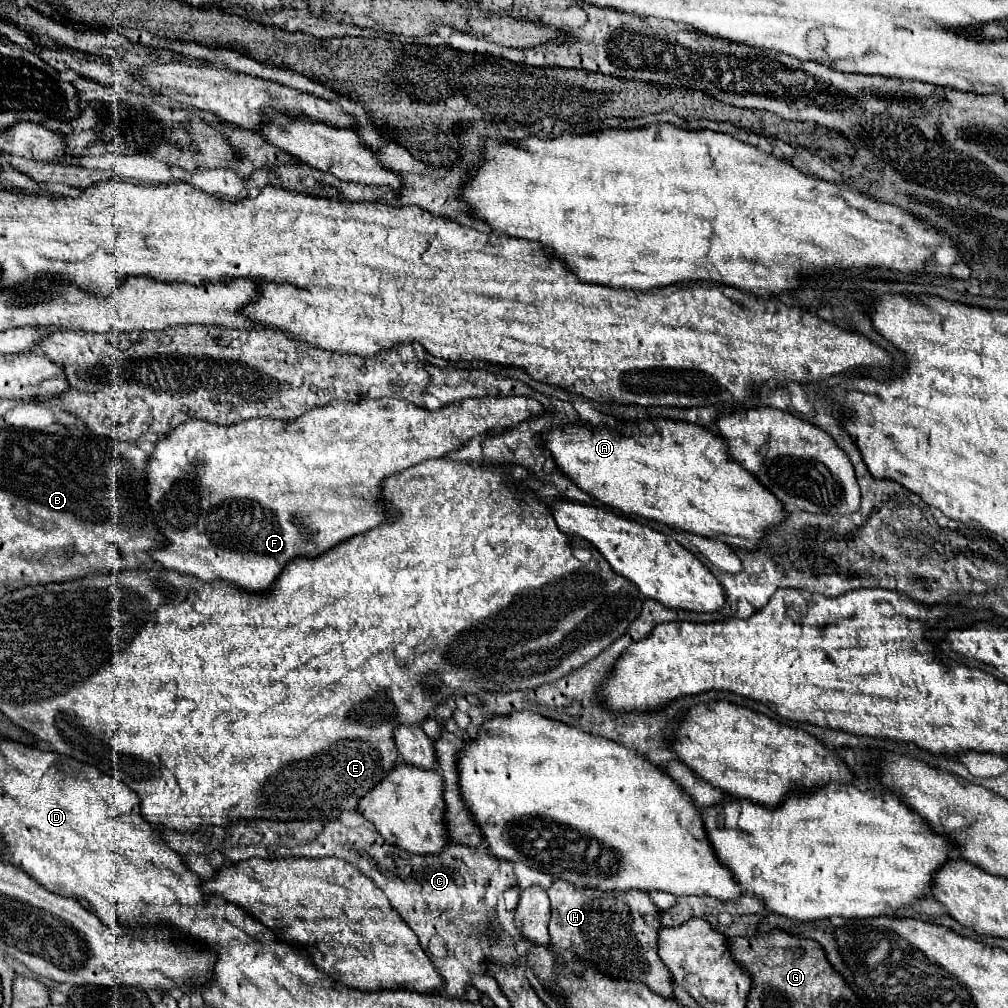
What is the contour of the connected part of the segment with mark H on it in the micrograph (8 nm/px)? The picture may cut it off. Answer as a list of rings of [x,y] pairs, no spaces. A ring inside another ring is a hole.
[[[555,880],[549,890],[549,900],[551,900],[551,924],[549,924],[549,936],[555,952],[571,964],[571,968],[581,974],[583,966],[579,966],[573,958],[573,954],[581,954],[589,962],[593,962],[603,974],[615,976],[615,978],[627,978],[633,982],[643,982],[647,984],[653,992],[673,998],[671,994],[671,976],[669,970],[661,964],[657,956],[657,906],[649,900],[649,896],[641,890],[597,890],[597,888],[577,888],[569,882]]]

